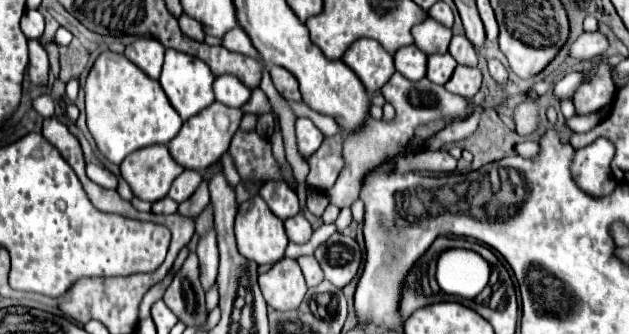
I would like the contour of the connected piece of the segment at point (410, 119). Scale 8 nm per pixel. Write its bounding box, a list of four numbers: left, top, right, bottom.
[326,72,472,208]

